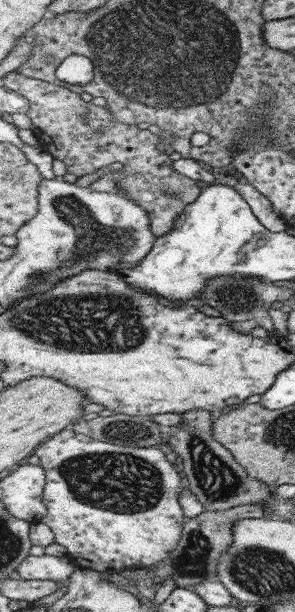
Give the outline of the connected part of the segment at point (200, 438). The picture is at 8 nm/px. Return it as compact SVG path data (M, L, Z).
M198 408L181 413L184 420L170 431L168 444L184 464L183 472L188 480L190 491L204 506L206 511L228 510L234 507L260 504L267 501L273 487L253 479L246 469L236 462L232 453L224 448L215 438L212 431L214 413Z

